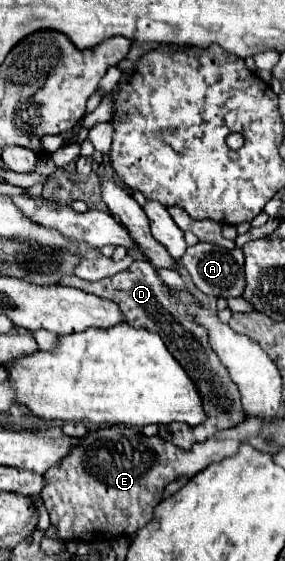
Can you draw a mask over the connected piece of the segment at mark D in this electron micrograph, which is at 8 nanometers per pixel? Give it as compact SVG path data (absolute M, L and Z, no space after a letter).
M138 259L126 271L120 271L114 277L106 277L100 281L84 281L78 277L66 277L66 279L62 279L62 285L78 287L86 293L98 295L102 299L110 299L110 301L118 303L118 307L124 315L124 323L128 323L134 329L148 329L152 333L158 333L162 337L162 341L166 343L166 347L176 357L176 361L186 369L186 373L198 387L198 393L202 393L202 399L204 399L202 409L206 411L208 419L190 429L180 429L180 423L162 425L162 427L158 427L158 435L162 439L174 443L176 447L190 449L194 443L206 441L216 431L236 427L238 423L242 423L246 419L246 411L242 411L238 387L232 383L226 367L222 365L218 355L212 351L212 347L206 339L206 329L198 327L198 323L194 323L190 319L190 315L186 315L186 307L182 307L182 303L178 303L178 295L170 295L170 287L160 279L158 271L148 261Z

